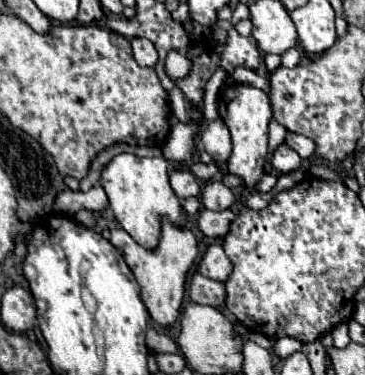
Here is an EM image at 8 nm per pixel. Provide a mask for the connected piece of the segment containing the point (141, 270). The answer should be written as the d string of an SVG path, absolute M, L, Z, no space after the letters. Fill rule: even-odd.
M163 221L163 233L159 247L155 251L145 251L123 229L110 230L110 242L125 251L125 263L133 271L139 287L141 287L141 301L149 311L149 317L159 325L159 327L169 327L177 321L179 311L181 311L181 301L185 293L185 277L189 267L199 255L197 241L189 229L177 229Z

